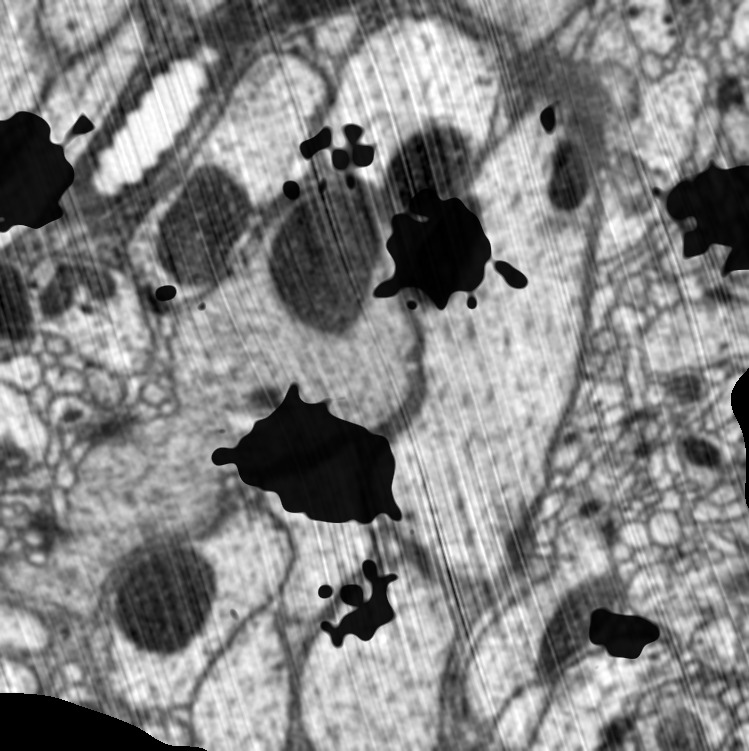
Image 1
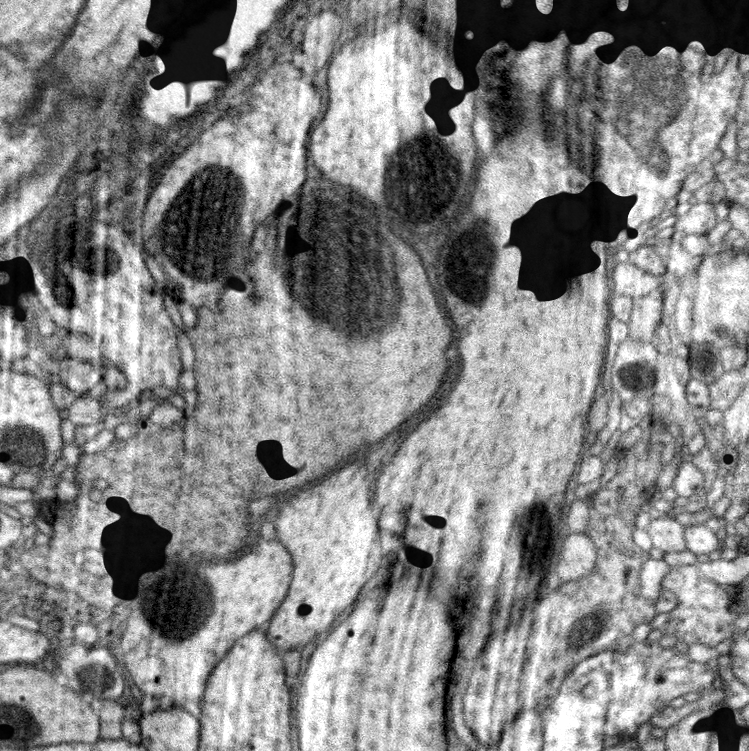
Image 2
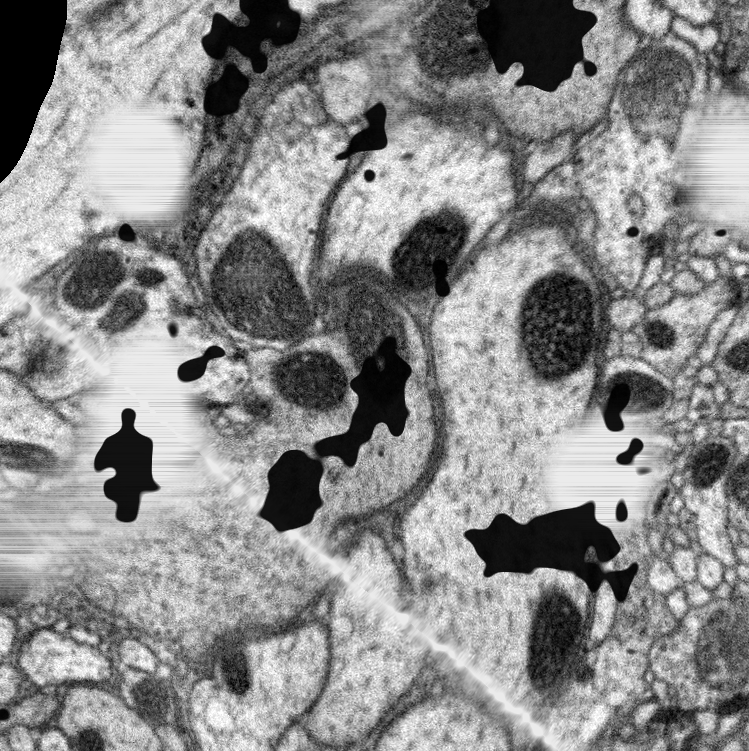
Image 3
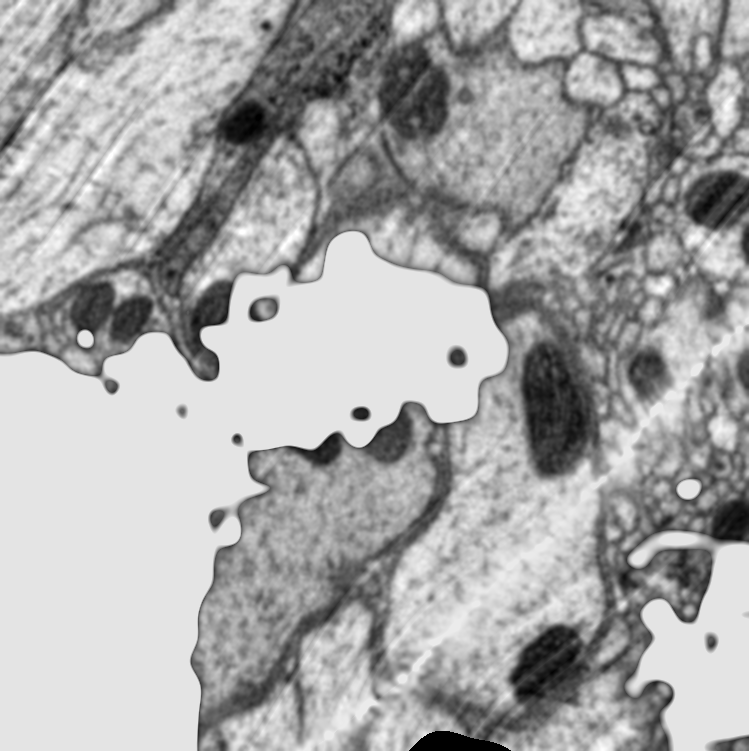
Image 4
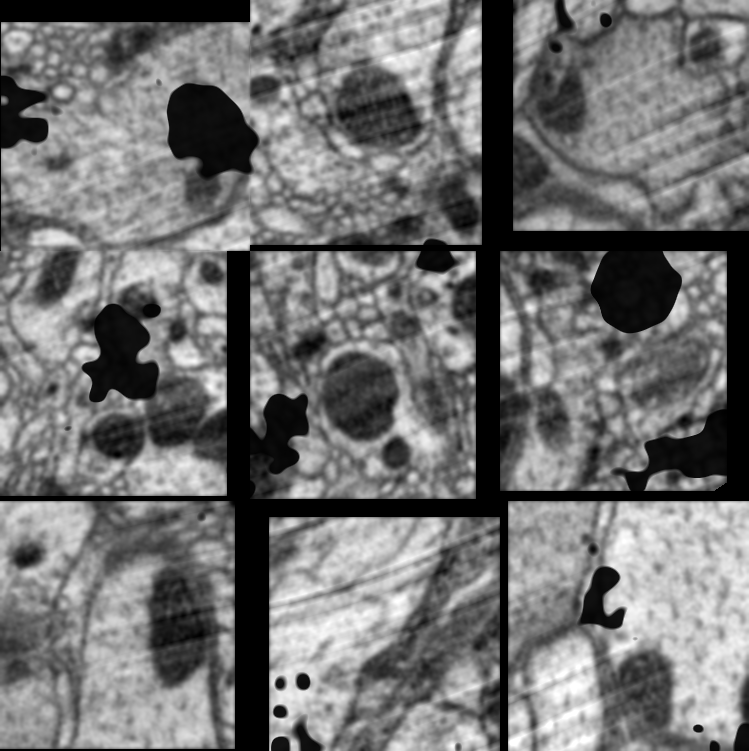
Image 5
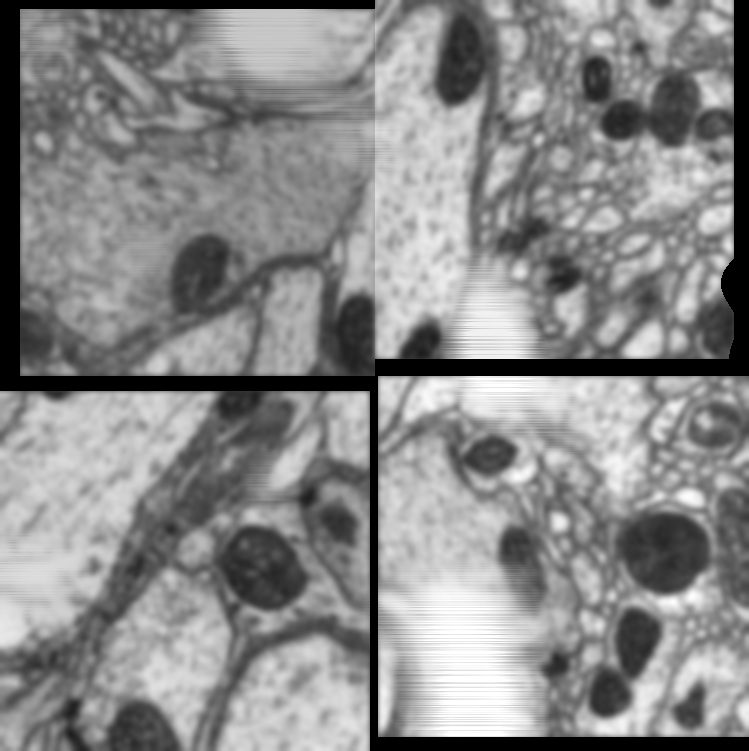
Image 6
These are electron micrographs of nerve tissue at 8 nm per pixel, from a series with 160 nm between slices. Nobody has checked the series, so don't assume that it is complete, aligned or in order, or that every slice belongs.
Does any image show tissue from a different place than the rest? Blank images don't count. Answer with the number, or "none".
none

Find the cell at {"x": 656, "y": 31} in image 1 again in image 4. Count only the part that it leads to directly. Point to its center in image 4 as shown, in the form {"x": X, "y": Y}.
{"x": 621, "y": 40}

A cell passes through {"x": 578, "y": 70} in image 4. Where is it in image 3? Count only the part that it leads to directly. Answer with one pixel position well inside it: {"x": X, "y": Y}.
{"x": 641, "y": 10}

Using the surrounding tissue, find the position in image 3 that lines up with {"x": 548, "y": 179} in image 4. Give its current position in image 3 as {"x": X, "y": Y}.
{"x": 587, "y": 130}

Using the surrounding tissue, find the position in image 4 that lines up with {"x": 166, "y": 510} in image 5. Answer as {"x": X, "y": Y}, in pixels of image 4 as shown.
{"x": 521, "y": 313}

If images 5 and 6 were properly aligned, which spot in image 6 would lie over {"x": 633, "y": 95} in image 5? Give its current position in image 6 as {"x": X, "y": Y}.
{"x": 414, "y": 480}

